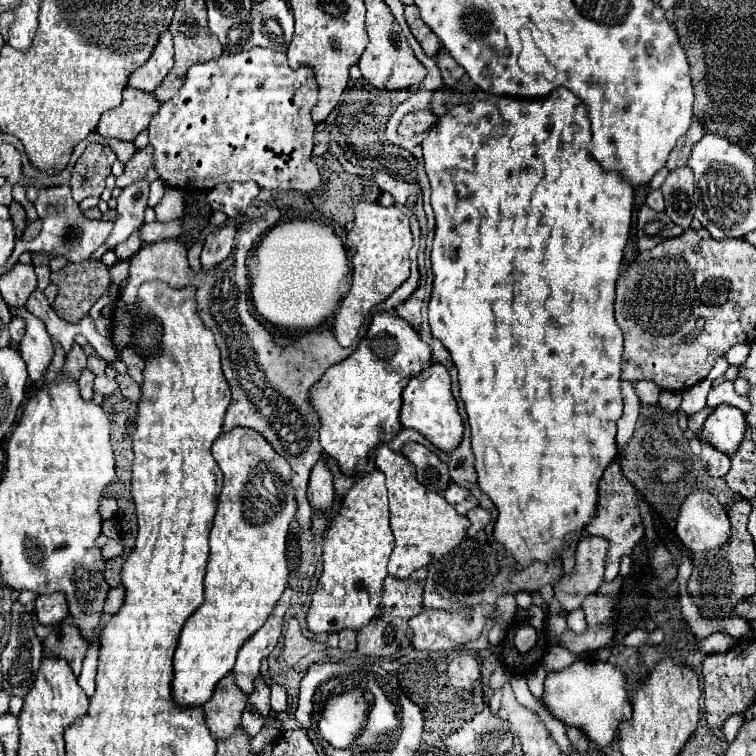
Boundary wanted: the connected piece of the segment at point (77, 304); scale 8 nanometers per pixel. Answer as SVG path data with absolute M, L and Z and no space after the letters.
M87 259L83 263L69 263L59 271L51 271L51 283L57 285L57 297L53 303L55 313L69 321L69 323L79 323L89 309L99 301L99 297L109 289L111 285L111 275L109 275L109 267L101 261L101 259Z

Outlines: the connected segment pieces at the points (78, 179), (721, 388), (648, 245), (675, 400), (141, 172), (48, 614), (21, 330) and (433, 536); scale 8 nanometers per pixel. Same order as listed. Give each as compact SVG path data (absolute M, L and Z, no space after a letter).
M89 143L75 163L71 175L71 189L75 201L83 201L91 195L101 195L105 189L105 179L111 175L111 165L115 163L115 151L109 145Z
M723 381L721 385L711 387L711 391L709 391L709 395L707 395L707 407L713 409L713 407L717 407L717 405L721 405L721 403L735 405L735 407L739 407L743 413L749 413L749 409L751 409L749 399L737 395L731 381Z
M649 205L639 209L637 217L637 245L639 249L653 249L661 241L669 237L677 237L683 233L683 227L675 225L665 211L653 211Z
M661 391L661 397L659 397L659 407L673 413L675 409L679 409L681 405L681 393L679 391Z
M151 145L139 149L139 151L131 157L131 161L127 161L123 175L117 177L117 187L125 189L127 185L131 185L133 181L139 181L139 179L145 179L145 181L155 181L155 179L159 179L159 175L155 173L155 159L153 159L153 149L151 149Z
M49 593L49 595L39 595L35 601L35 613L39 623L43 625L55 625L63 621L69 613L69 605L65 599L65 593Z
M13 317L9 323L9 333L11 333L13 343L19 343L25 335L25 321L21 317Z
M381 445L375 453L375 463L387 477L391 529L395 535L395 549L389 559L389 575L407 579L413 571L439 561L453 547L457 547L469 529L469 519L455 513L455 509L451 509L451 505L439 493L425 493L425 487L415 477L413 463L401 453Z

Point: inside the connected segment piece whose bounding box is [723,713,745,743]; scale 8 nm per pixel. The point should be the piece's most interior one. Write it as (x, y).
(732, 725)

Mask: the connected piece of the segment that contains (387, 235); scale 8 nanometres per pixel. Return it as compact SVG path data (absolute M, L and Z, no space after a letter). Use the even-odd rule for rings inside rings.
M361 201L355 205L353 229L347 233L349 245L353 247L353 283L347 297L341 301L335 315L335 337L341 347L351 347L367 313L385 301L401 283L409 277L409 249L411 229L409 219L399 207L383 207L379 203Z

